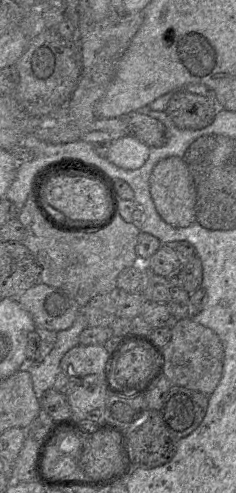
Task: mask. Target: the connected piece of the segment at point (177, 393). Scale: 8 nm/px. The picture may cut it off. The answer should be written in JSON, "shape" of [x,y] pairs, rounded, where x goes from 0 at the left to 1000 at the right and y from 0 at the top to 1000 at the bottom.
{"shape":[[[729,783],[716,801],[699,811],[695,819],[686,822],[686,826],[674,832],[640,836],[669,836],[674,846],[682,848],[691,862],[703,866],[712,876],[742,890],[771,890],[809,880],[852,860],[877,836],[881,819],[886,819],[886,801],[775,783]]]}

